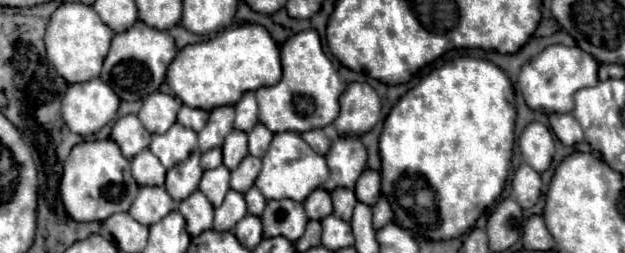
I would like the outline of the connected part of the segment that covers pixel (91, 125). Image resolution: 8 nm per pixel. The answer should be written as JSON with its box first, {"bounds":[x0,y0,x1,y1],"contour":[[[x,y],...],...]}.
{"bounds":[63,78,119,136],"contour":[[[95,78],[83,84],[71,84],[63,98],[63,120],[71,132],[93,136],[109,124],[119,108],[119,98],[103,80]]]}

